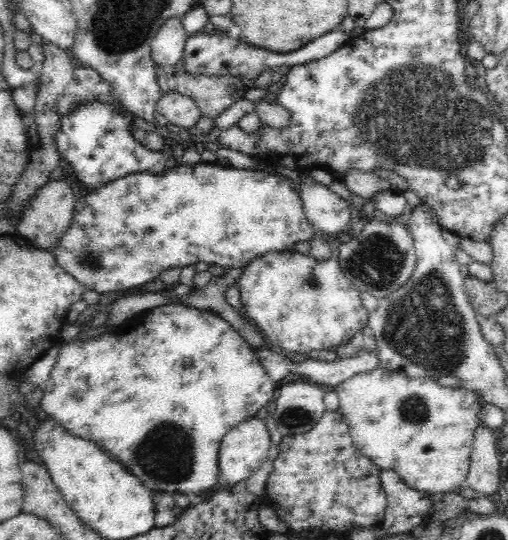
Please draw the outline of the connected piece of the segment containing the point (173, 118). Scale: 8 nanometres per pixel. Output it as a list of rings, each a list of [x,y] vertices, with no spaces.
[[[171,91],[159,99],[157,111],[161,112],[170,124],[180,128],[191,128],[202,117],[199,105],[190,96]]]

